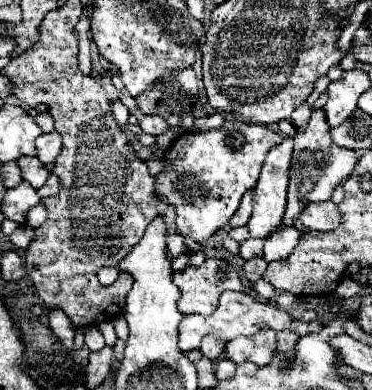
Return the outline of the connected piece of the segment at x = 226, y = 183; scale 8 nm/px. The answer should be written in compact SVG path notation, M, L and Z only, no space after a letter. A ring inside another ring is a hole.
M226 118L218 130L182 134L164 154L164 172L156 176L156 194L160 192L158 196L176 208L178 232L202 242L222 228L240 206L242 194L258 182L268 150L280 144L280 140L282 136L264 124L236 122L232 118ZM232 132L242 134L242 148L232 148L226 142Z

